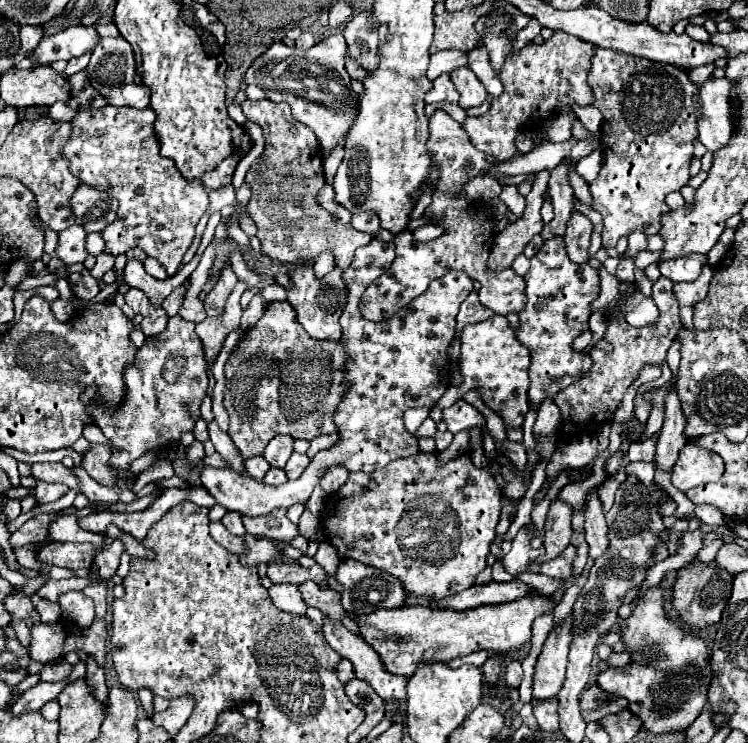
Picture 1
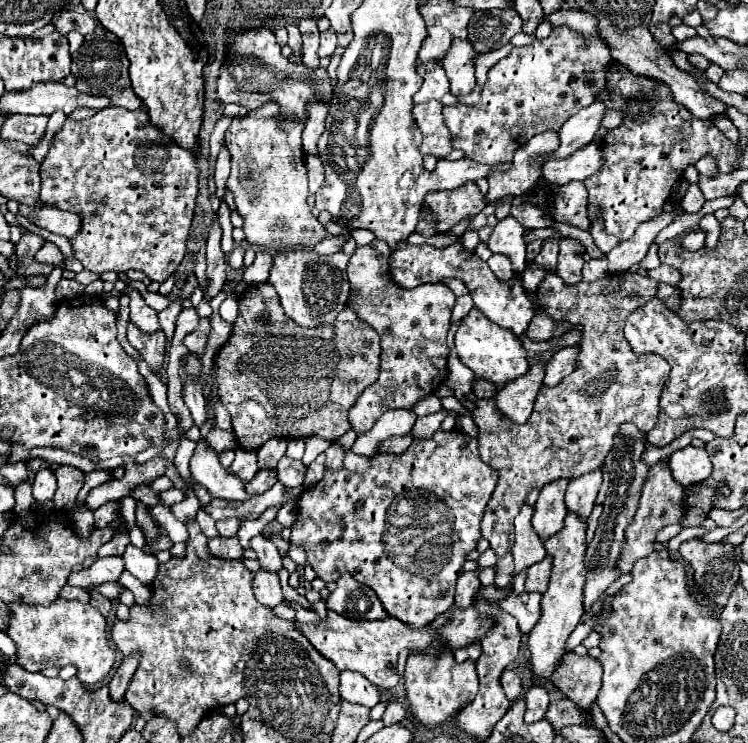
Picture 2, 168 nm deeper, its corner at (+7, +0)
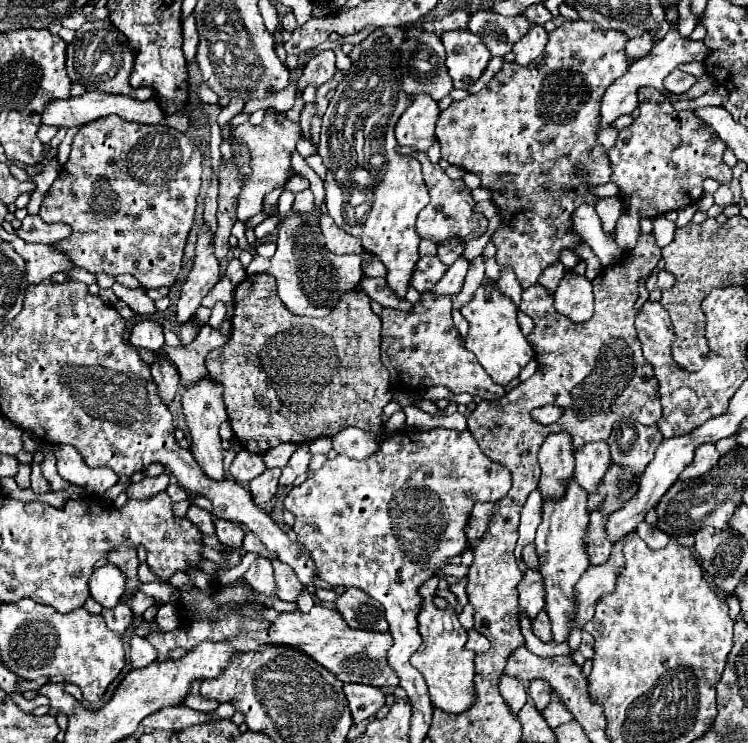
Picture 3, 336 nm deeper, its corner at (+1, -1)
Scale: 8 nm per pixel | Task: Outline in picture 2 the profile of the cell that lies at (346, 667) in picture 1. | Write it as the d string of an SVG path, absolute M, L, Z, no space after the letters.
M341 672L341 698L351 704L361 704L365 708L373 708L381 700L379 688L375 688L365 676L359 672Z

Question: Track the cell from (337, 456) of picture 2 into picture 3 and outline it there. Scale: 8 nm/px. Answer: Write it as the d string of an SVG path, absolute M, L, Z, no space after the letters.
M349 427L333 435L333 449L349 459L371 457L373 453L377 453L377 445L381 445L379 433L365 433L357 427Z

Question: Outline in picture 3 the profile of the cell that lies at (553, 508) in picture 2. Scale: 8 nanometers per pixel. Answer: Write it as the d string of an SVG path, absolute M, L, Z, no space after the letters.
M553 433L545 439L539 449L541 479L539 491L543 499L553 499L565 495L565 485L573 477L573 447L567 433Z

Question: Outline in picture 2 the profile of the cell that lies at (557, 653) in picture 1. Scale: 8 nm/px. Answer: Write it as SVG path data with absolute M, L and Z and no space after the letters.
M567 512L563 528L555 536L543 540L547 556L553 558L553 568L551 568L549 588L541 600L541 608L543 608L541 618L529 634L531 668L537 678L551 676L555 664L565 654L565 642L567 642L569 634L575 630L575 626L579 624L581 614L583 614L583 586L585 586L583 558L585 558L585 550L587 550L585 530L587 530L587 522L579 514Z

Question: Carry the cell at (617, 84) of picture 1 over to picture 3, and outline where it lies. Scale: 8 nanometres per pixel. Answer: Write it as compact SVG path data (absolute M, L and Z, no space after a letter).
M641 89L639 111L641 115L625 131L619 133L615 147L609 149L609 161L613 167L611 181L619 187L619 199L625 207L615 227L615 241L623 251L629 251L633 249L633 245L637 245L637 237L641 235L641 219L655 219L657 215L677 211L695 203L703 195L701 183L707 177L713 177L719 183L731 181L731 169L721 159L725 143L693 111L677 111L673 103L667 97L663 97L657 89Z

